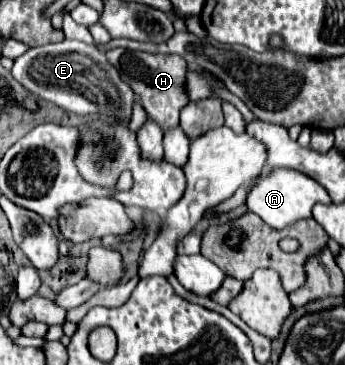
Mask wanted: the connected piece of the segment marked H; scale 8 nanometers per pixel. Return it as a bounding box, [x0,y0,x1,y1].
[107,49,189,129]

